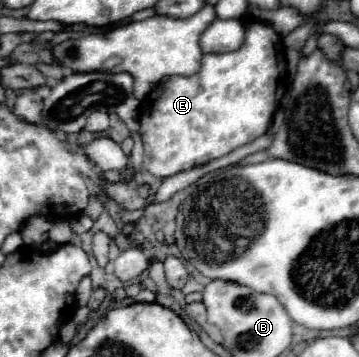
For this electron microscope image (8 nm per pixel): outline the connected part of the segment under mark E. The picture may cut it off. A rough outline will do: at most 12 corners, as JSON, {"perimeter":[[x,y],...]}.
{"perimeter":[[247,20],[139,106],[143,168],[167,178],[265,134],[283,38]]}

